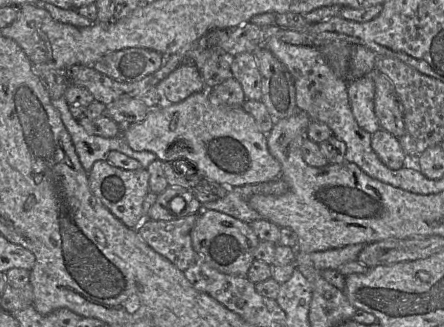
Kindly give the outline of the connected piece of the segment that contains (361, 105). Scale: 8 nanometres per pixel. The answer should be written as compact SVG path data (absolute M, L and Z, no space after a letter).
M364 76L349 81L347 91L351 110L358 125L370 134L381 129L374 110L375 84L372 77Z

